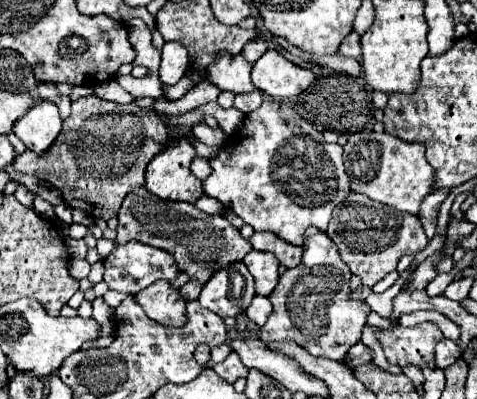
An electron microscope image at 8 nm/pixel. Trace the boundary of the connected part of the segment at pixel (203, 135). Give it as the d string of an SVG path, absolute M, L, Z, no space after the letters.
M199 123L199 127L193 127L193 135L205 145L221 145L225 139L225 133L221 129L211 129L205 123Z

